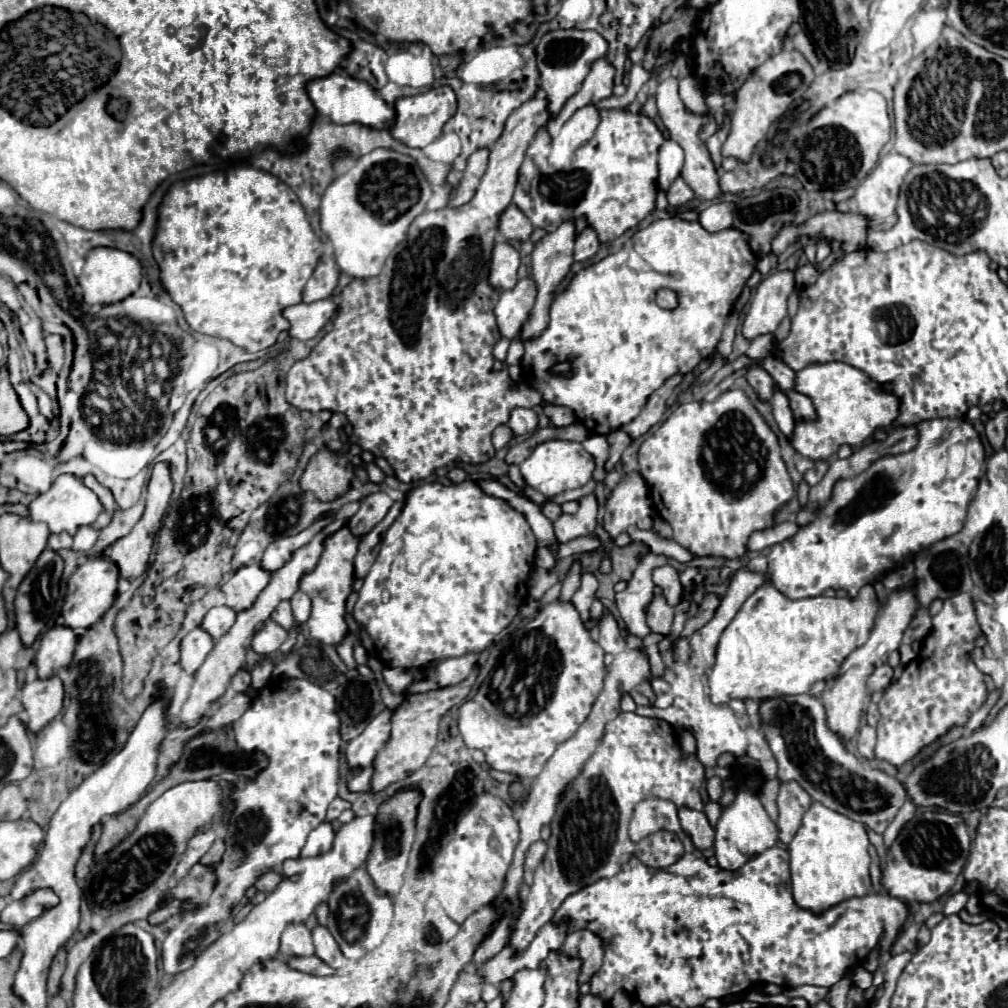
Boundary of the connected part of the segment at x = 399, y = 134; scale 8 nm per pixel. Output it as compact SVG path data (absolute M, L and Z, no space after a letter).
M450 86L430 88L428 92L420 92L416 96L398 98L394 104L394 126L390 128L392 138L400 140L408 148L424 148L426 144L434 142L442 134L442 126L454 116L456 112L456 96Z

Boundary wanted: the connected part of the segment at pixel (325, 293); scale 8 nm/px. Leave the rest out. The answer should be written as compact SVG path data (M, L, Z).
M322 256L318 260L318 266L312 274L312 278L306 282L302 292L302 302L314 302L322 298L330 298L334 294L334 288L338 284L338 268L332 256Z

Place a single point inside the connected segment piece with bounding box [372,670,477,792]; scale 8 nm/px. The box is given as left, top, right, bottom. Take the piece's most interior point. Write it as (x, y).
(415, 722)

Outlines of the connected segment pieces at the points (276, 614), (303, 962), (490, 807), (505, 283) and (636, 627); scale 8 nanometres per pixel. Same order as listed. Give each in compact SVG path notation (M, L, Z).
M282 600L276 606L276 610L272 612L272 620L278 622L286 630L290 630L294 626L294 616L292 616L292 610L290 610L290 600Z
M280 956L286 964L294 966L296 970L308 972L308 974L316 974L316 976L326 976L326 974L336 974L334 968L330 968L326 962L322 962L318 956L304 956L304 958L286 958Z
M490 792L480 794L474 806L458 820L454 838L446 846L446 860L434 882L436 898L456 924L462 924L470 914L498 898L518 840L520 830L512 808Z
M496 242L492 250L490 270L492 270L492 286L502 292L510 290L510 286L516 286L518 282L518 266L520 266L520 254L514 246L508 242Z
M648 554L648 560L640 562L640 568L636 576L632 576L632 580L628 582L628 588L616 594L616 606L627 626L626 629L640 639L651 632L646 623L646 614L644 614L644 608L650 604L652 590L654 590L652 570L656 568L656 560L652 562L650 558L654 556Z

